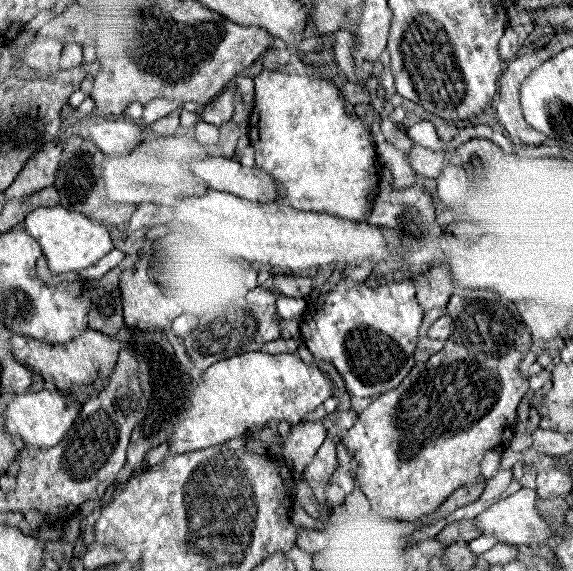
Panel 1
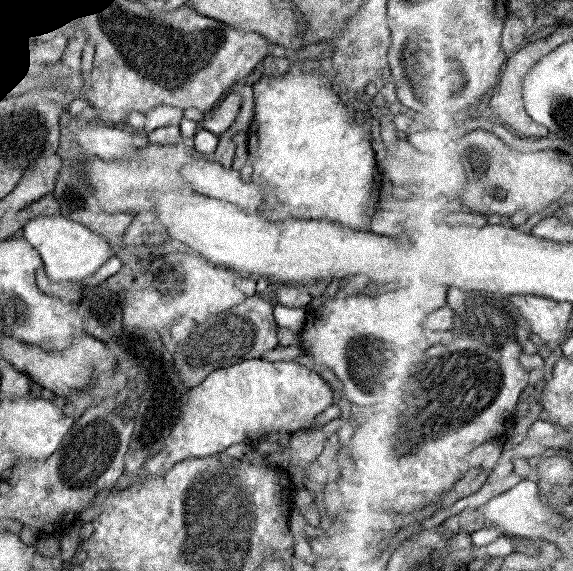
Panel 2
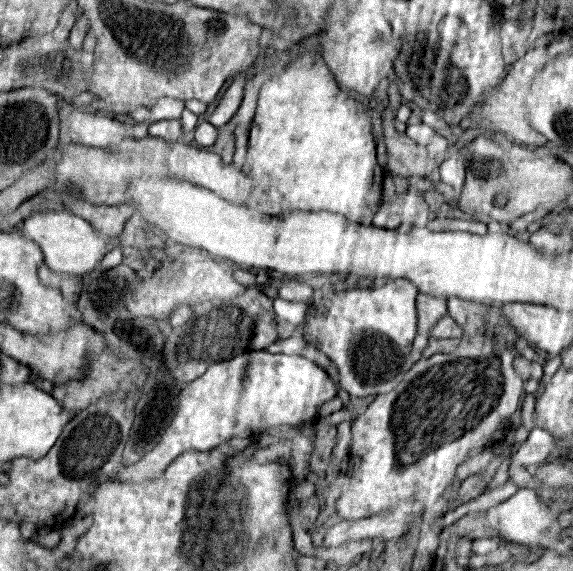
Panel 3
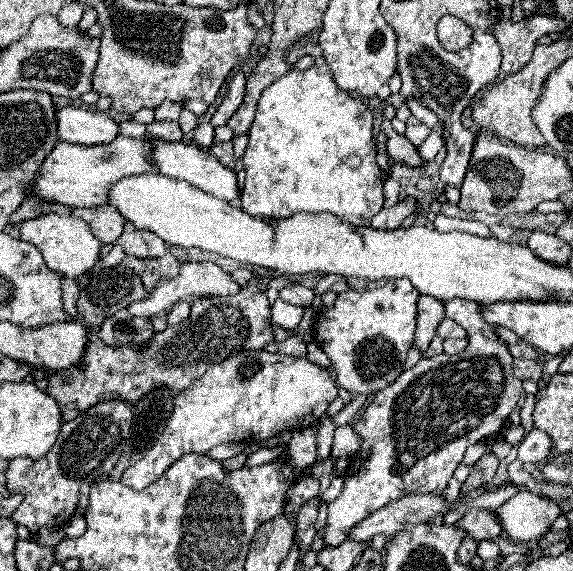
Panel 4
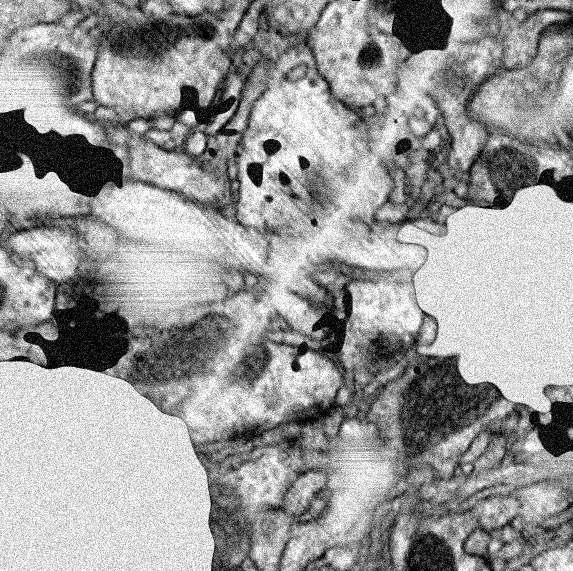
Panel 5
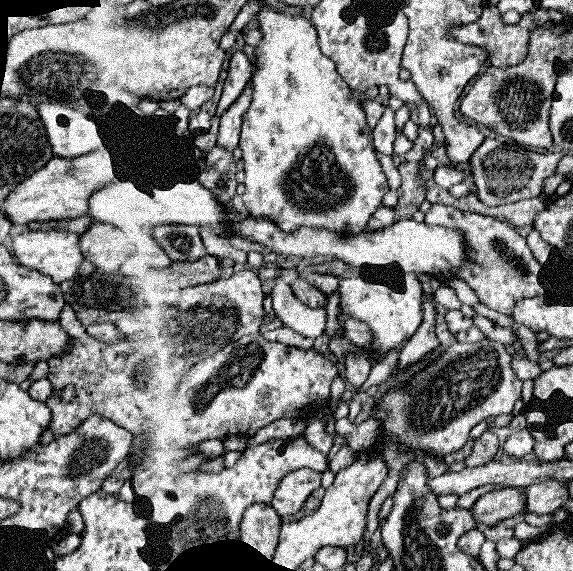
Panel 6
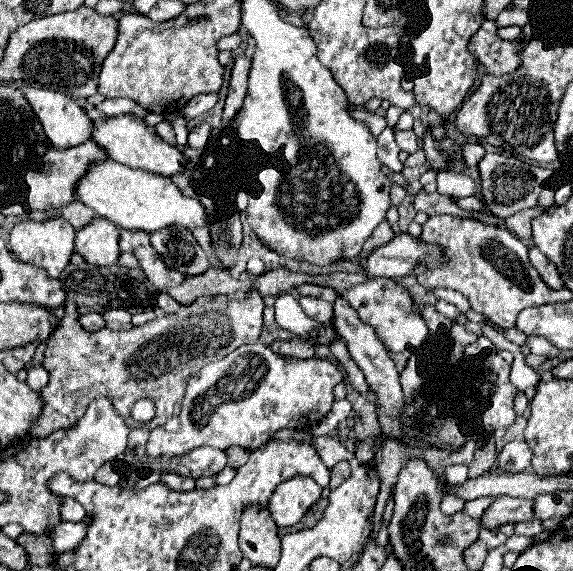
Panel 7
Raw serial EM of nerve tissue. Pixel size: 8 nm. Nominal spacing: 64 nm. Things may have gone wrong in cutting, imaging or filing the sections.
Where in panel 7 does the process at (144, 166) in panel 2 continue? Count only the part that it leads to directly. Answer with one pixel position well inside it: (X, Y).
(51, 183)

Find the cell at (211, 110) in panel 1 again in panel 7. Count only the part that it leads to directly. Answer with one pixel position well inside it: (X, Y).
(238, 89)

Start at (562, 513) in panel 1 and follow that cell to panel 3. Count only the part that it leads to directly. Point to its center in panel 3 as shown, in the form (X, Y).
(559, 500)

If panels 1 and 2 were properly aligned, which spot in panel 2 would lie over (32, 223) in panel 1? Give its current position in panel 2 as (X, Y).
(31, 231)

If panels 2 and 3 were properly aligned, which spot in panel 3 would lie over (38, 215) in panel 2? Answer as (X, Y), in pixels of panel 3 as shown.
(39, 207)

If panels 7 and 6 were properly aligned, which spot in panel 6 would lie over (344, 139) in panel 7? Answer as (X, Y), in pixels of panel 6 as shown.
(343, 129)

